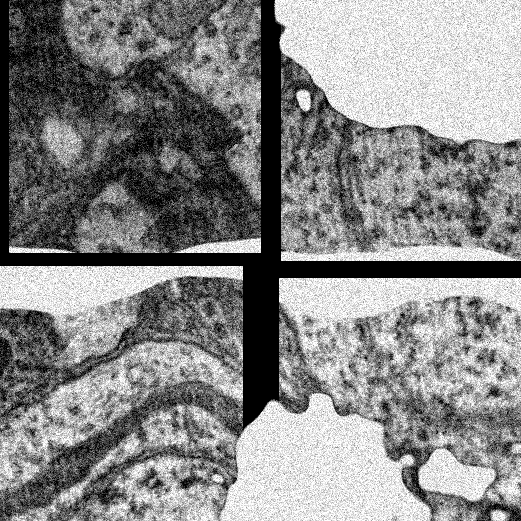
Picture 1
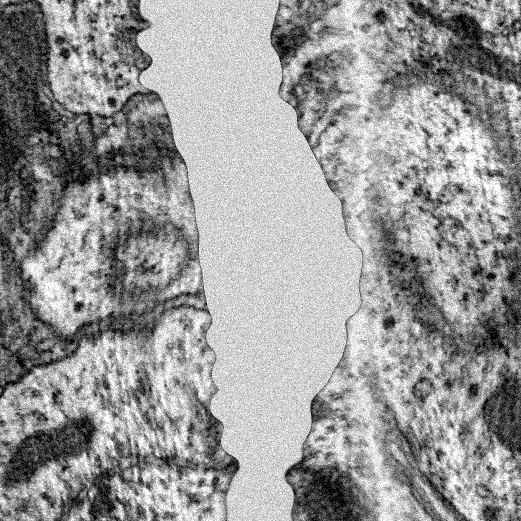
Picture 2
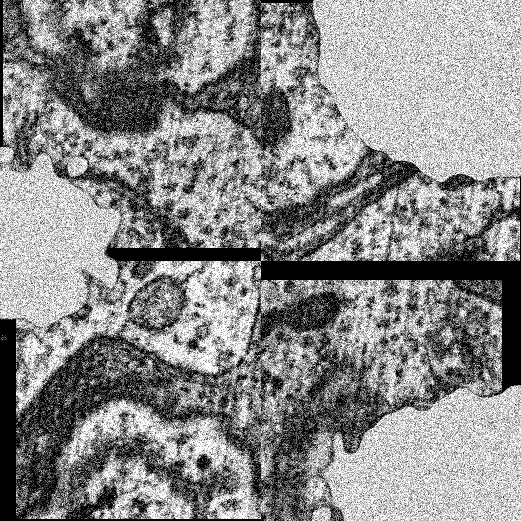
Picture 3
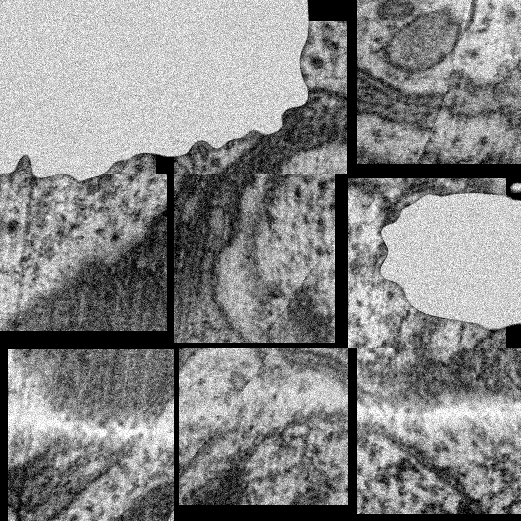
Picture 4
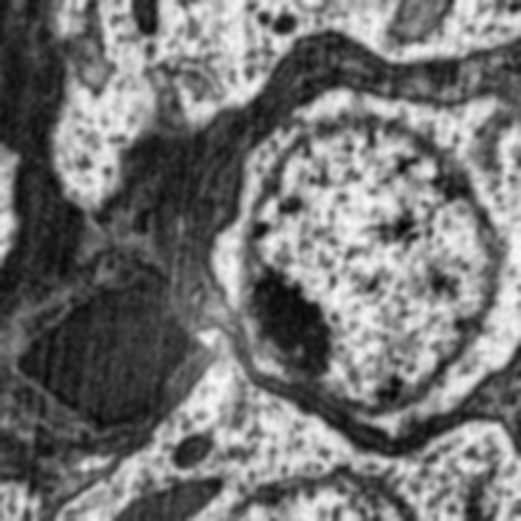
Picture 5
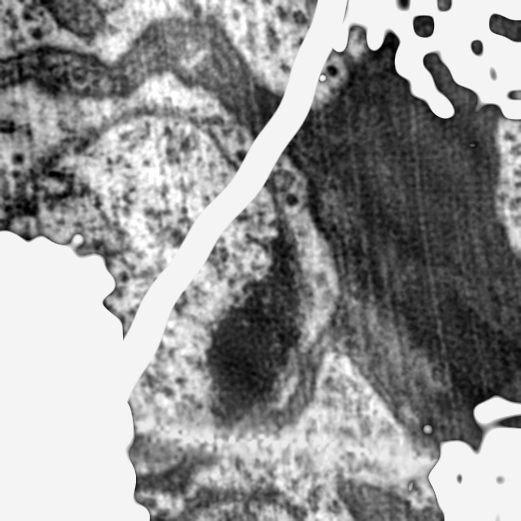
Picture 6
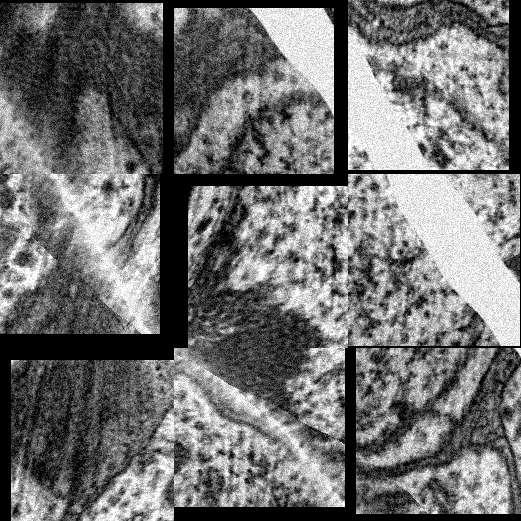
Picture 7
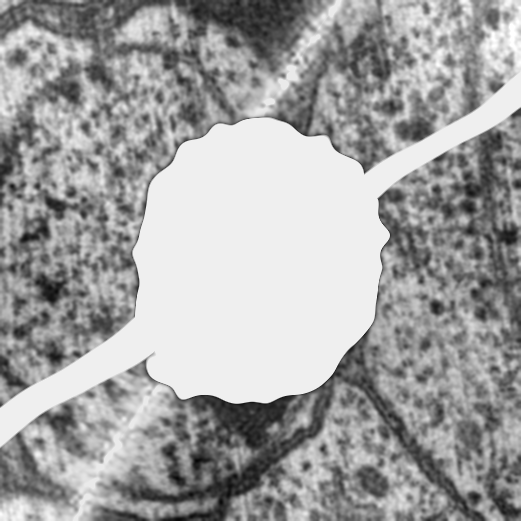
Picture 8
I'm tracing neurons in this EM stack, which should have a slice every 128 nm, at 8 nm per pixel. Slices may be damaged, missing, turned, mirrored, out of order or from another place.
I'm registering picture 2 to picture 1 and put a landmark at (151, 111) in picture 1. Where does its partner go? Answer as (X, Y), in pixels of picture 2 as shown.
(144, 139)

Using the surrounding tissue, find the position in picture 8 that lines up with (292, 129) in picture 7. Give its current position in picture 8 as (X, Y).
(160, 99)

